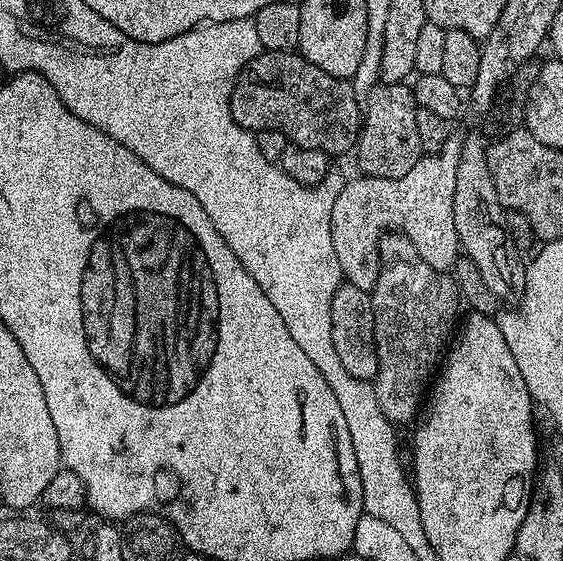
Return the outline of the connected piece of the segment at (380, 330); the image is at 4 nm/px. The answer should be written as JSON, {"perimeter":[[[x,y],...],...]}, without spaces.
{"perimeter":[[[385,233],[380,237],[378,281],[372,286],[370,294],[374,313],[372,339],[376,342],[376,356],[378,357],[378,373],[374,380],[378,405],[387,419],[396,421],[399,420],[399,415],[405,415],[406,418],[415,420],[421,410],[422,400],[433,382],[434,372],[445,354],[446,344],[457,326],[456,284],[445,272],[434,270],[420,256],[419,246],[413,240],[411,243],[404,233]]]}

